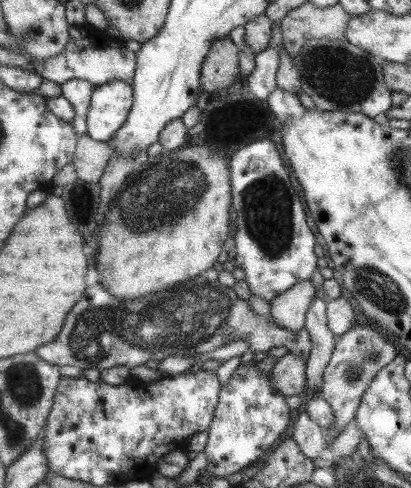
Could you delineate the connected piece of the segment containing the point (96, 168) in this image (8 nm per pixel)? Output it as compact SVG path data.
M86 133L77 135L71 165L80 181L95 183L101 177L112 154L111 144L91 139Z

